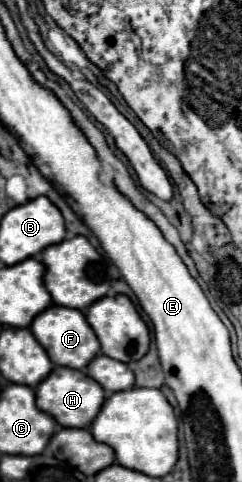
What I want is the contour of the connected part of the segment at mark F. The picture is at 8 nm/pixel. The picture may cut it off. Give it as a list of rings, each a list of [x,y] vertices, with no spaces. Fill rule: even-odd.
[[[51,305],[49,309],[45,309],[35,317],[35,321],[31,323],[31,331],[37,337],[37,341],[45,347],[47,355],[55,365],[85,369],[91,363],[91,359],[99,353],[99,339],[91,329],[91,325],[87,323],[85,315],[69,307]]]

